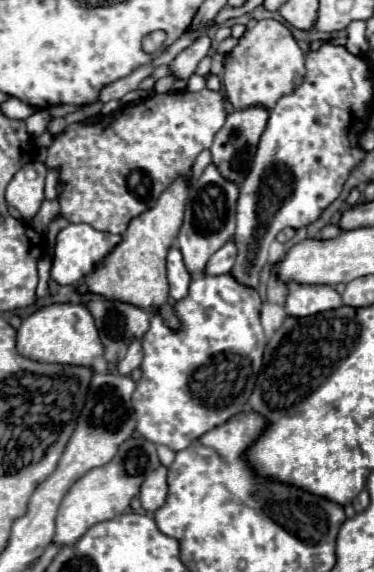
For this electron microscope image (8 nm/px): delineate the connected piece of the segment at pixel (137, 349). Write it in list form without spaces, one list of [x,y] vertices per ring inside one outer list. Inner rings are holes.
[[[132,341],[124,359],[118,363],[118,373],[130,375],[130,371],[136,369],[140,363],[142,363],[142,345],[140,345],[140,341]]]

